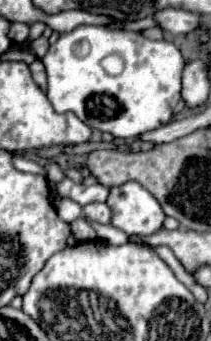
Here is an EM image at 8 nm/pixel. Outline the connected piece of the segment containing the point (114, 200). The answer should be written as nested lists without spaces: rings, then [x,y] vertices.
[[[137,181],[111,187],[107,205],[113,209],[113,225],[127,235],[153,235],[163,227],[165,213],[159,201]]]

